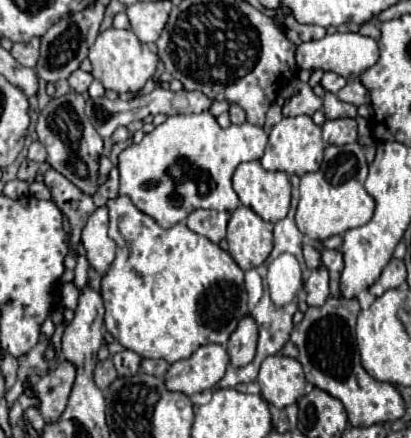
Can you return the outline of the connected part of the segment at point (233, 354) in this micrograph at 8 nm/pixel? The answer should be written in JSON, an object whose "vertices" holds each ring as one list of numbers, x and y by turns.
{"vertices":[[244,317,242,323,238,323,238,329,230,335,230,341,226,345,230,365,232,367,244,367,254,359,258,343,258,327,252,317]]}

